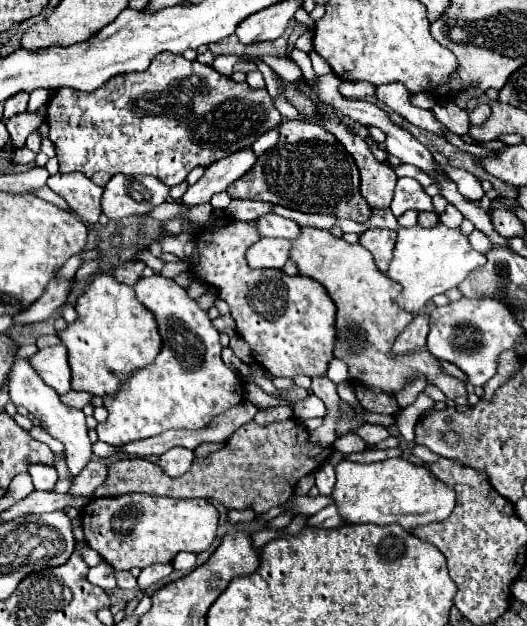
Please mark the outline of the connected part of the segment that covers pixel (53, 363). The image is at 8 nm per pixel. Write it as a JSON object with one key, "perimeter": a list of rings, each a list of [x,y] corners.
{"perimeter":[[[64,345],[44,347],[36,355],[30,357],[32,367],[38,375],[58,393],[68,393],[70,387],[70,365],[68,365],[68,351]]]}

